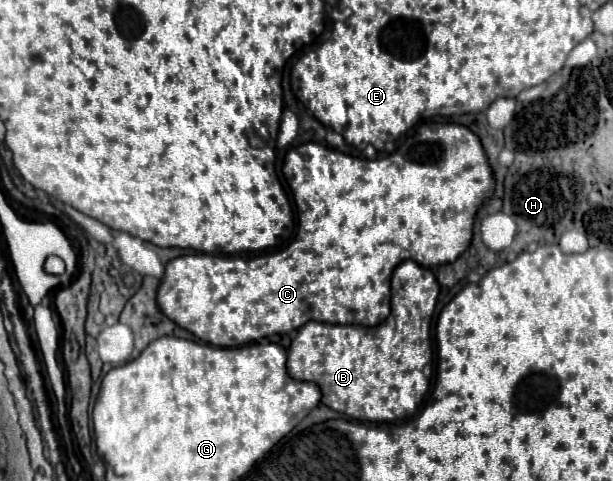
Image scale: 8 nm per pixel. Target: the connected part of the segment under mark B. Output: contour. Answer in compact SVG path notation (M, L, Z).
M406 260L392 274L392 312L374 328L304 324L288 350L288 374L320 386L322 402L358 422L394 422L412 416L430 386L430 322L440 286L432 270Z

